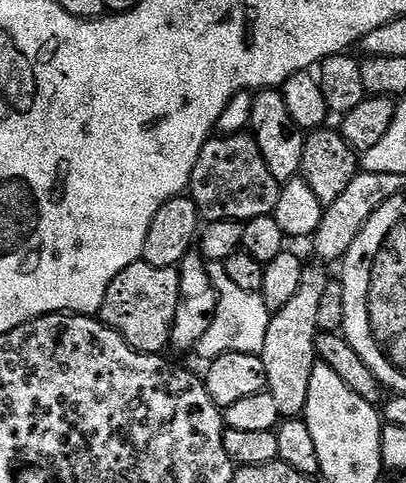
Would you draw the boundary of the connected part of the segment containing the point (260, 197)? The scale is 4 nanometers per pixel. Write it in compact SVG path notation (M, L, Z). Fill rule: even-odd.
M250 132L227 136L212 135L201 147L189 186L189 196L200 218L209 221L245 222L258 217L270 217L277 207L281 183L273 179Z

